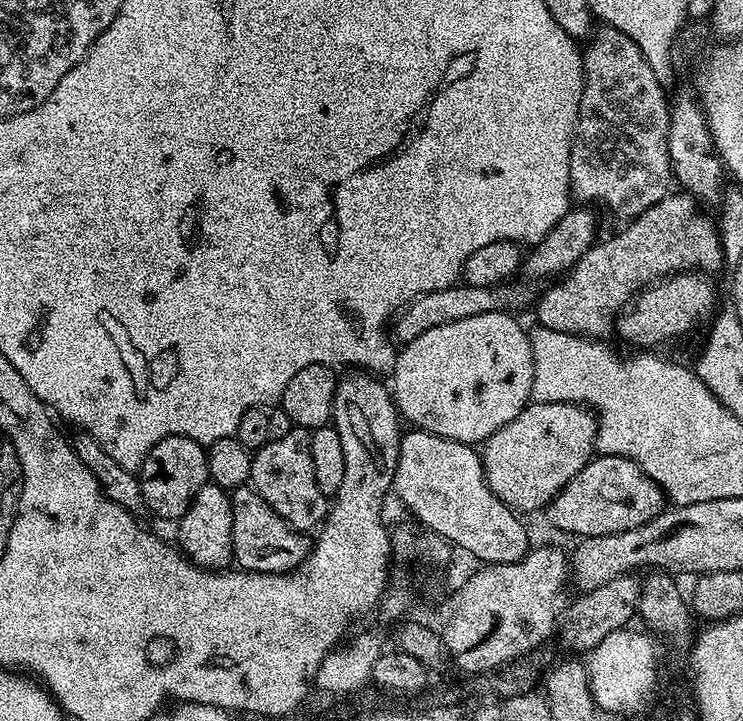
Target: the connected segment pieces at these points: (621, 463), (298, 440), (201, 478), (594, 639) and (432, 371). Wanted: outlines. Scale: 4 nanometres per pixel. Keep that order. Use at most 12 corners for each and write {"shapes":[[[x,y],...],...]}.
{"shapes":[[[597,455],[548,503],[558,531],[590,532],[588,508],[637,528],[666,497],[630,458]],[[312,433],[252,452],[251,487],[297,532],[319,529]],[[162,438],[138,473],[144,508],[179,521],[208,479],[205,445]],[[625,574],[578,596],[559,635],[576,652],[627,629],[641,581]],[[507,311],[399,349],[390,391],[421,432],[483,445],[532,400]]]}

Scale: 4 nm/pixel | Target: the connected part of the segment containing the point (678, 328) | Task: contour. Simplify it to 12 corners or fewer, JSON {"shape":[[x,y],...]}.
{"shape":[[705,273],[663,277],[617,317],[617,335],[654,346],[717,309]]}

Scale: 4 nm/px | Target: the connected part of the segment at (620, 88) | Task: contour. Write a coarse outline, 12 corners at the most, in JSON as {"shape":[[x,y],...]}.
{"shape":[[633,37],[585,45],[569,191],[620,222],[668,195],[671,107]]}

